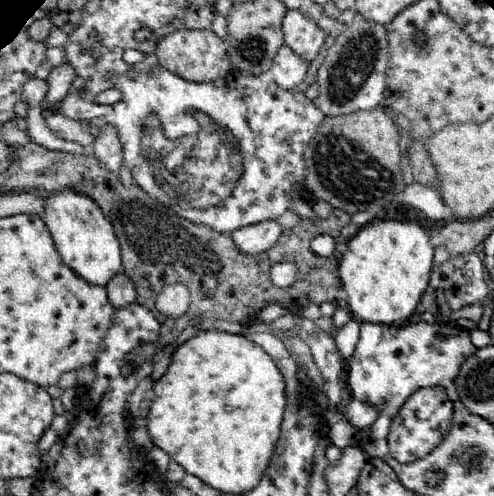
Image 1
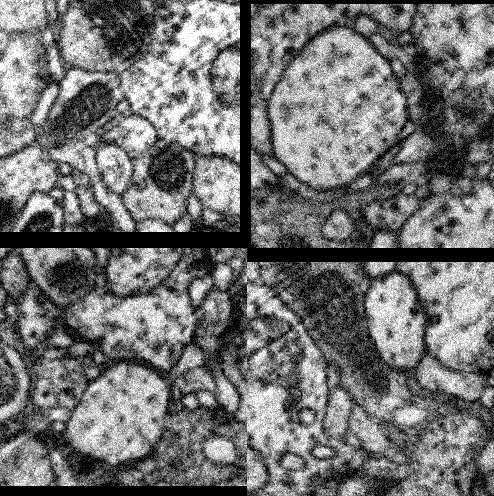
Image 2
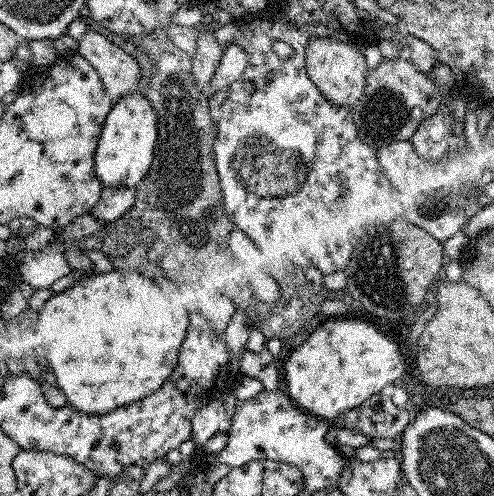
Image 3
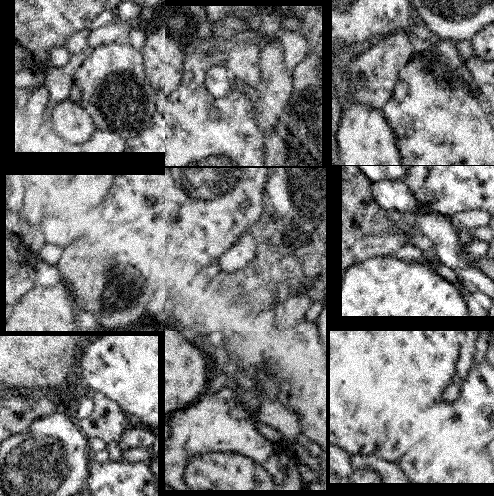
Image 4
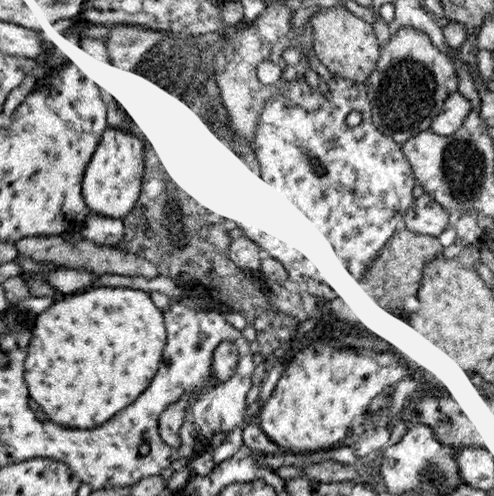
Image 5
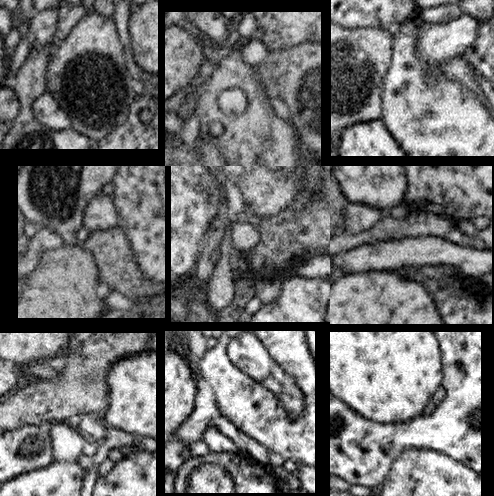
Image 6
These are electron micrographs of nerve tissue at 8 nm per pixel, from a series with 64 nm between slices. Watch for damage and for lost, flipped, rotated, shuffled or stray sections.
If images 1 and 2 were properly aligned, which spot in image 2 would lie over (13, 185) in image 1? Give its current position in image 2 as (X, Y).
(444, 402)

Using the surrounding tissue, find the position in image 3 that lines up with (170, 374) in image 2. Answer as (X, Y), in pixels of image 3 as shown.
(276, 379)

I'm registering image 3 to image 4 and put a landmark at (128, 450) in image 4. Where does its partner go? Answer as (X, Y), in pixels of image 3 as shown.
(360, 447)

